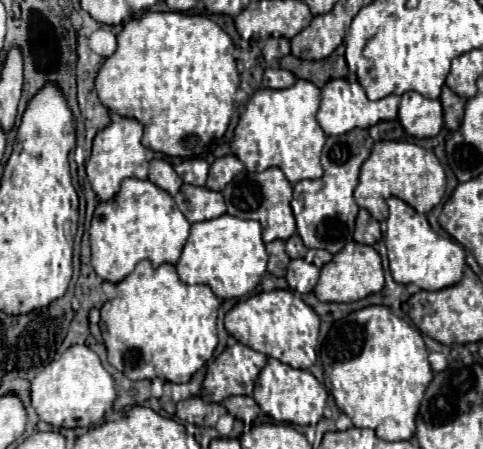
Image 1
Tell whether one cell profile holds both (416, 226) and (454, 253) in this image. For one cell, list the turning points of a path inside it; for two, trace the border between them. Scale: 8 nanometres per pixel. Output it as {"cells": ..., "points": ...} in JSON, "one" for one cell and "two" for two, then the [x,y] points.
{"cells":"one","points":[[426,247]]}

